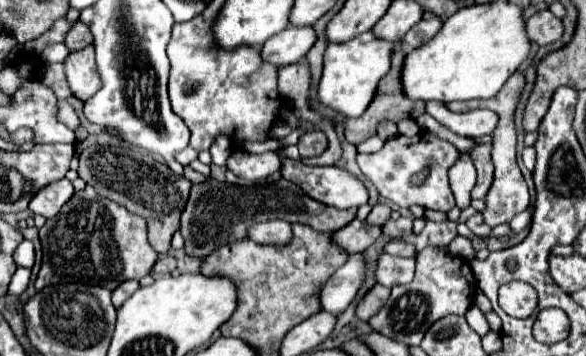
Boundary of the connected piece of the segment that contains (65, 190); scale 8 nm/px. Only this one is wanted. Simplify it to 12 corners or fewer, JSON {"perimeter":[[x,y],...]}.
{"perimeter":[[59,179],[37,191],[33,213],[51,219],[71,199],[71,181]]}

